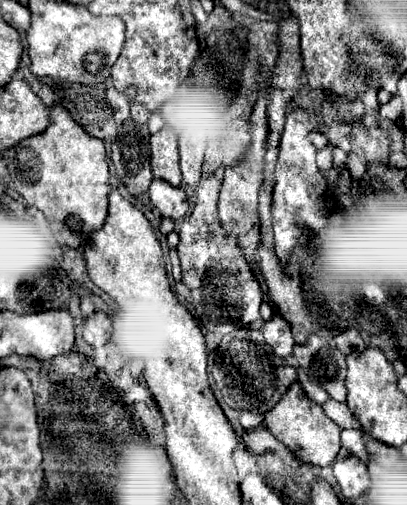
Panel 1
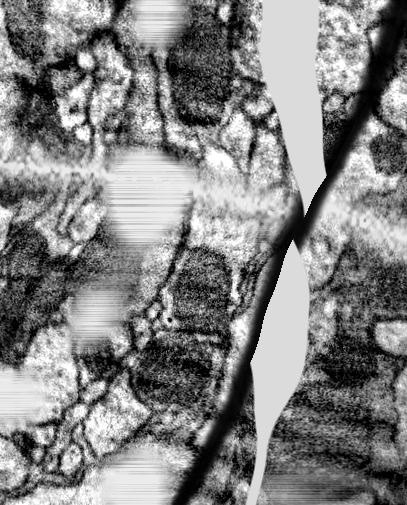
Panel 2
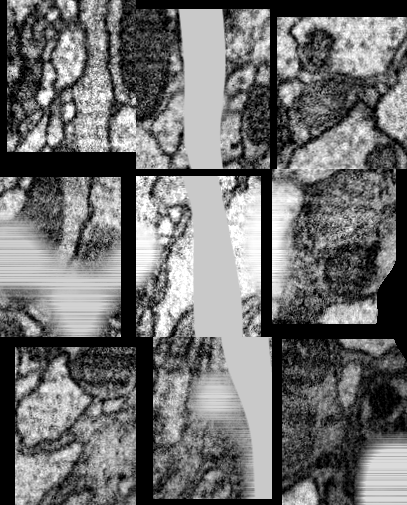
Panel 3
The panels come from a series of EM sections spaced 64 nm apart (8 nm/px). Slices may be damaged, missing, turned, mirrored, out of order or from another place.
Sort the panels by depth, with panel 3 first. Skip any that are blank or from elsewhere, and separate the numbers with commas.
3, 2, 1

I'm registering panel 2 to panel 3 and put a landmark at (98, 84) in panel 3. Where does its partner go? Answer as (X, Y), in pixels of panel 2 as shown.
(146, 117)

